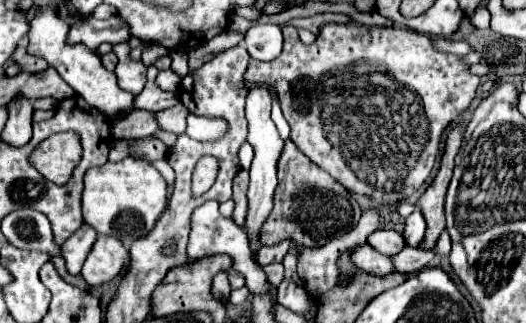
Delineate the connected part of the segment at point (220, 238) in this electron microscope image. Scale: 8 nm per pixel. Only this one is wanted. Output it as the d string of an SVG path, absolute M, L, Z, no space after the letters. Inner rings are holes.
M207 201L201 207L195 209L193 219L191 219L191 235L189 235L189 247L187 253L191 259L203 259L207 255L215 255L215 253L227 253L233 259L233 269L237 273L241 273L243 277L247 277L247 287L251 293L265 293L271 291L273 295L277 295L277 289L271 287L265 279L265 273L259 271L259 267L255 267L255 261L251 259L251 251L247 245L247 233L231 219L225 219L219 213L219 203L217 201Z

